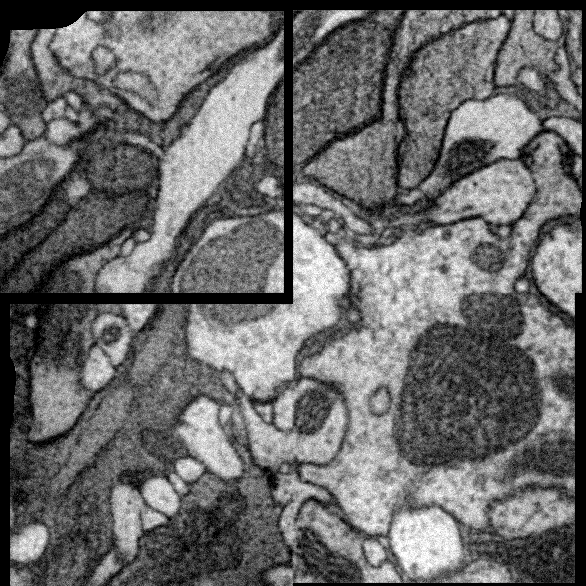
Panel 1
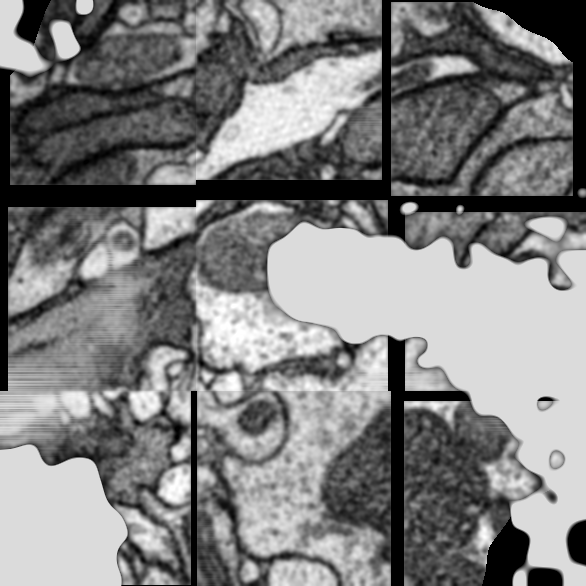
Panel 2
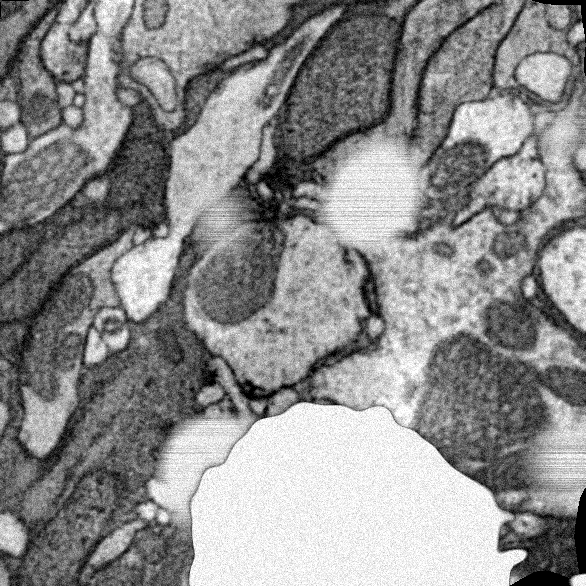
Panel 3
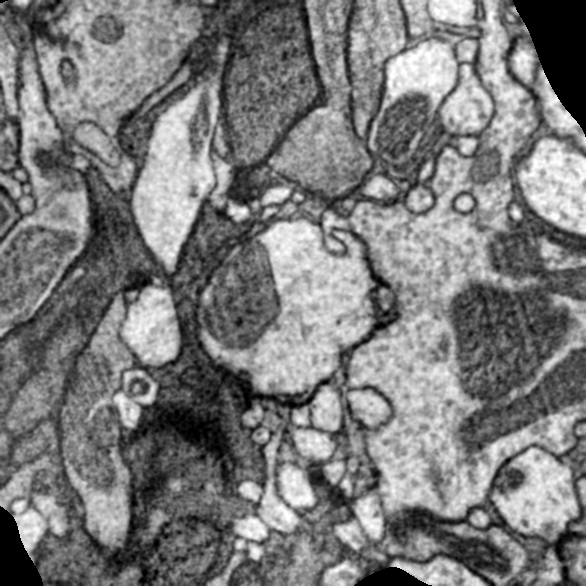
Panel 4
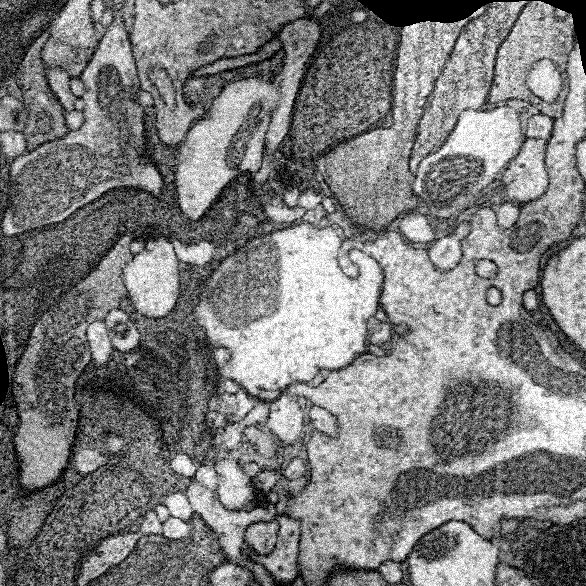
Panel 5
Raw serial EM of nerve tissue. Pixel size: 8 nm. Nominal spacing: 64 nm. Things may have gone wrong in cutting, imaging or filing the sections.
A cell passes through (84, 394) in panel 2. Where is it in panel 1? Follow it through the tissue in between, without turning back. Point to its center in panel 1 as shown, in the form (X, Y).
(158, 493)

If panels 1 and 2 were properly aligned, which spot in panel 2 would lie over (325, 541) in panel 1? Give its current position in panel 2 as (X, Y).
(212, 534)

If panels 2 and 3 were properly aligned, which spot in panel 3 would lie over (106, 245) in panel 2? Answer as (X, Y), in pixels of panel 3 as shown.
(94, 334)

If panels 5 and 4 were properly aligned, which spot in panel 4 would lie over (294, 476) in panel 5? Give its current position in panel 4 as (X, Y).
(357, 464)

